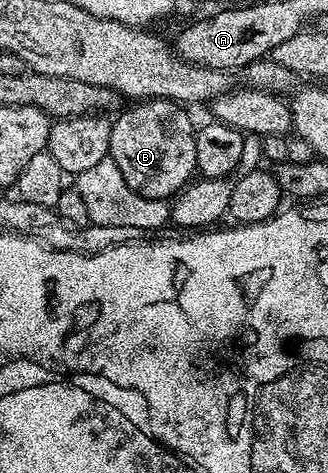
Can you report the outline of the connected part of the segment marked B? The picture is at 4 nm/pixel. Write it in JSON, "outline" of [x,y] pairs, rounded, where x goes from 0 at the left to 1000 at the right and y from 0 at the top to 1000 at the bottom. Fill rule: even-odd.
{"outline":[[[448,207],[405,224],[412,228],[387,237],[363,235],[345,247],[332,336],[366,351],[378,385],[390,385],[415,410],[466,423],[515,425],[595,378],[604,362],[591,298],[598,262],[579,256],[576,241],[564,237],[570,230],[527,211]]]}

